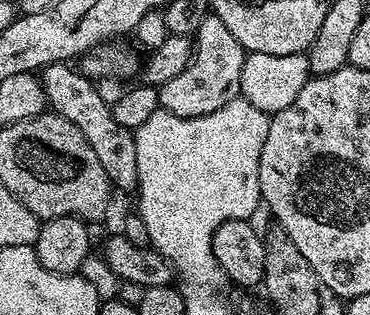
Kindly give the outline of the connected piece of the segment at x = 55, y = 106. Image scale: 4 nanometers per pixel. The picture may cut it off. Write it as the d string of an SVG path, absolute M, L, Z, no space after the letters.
M67 61L55 62L44 67L38 74L40 86L44 90L45 103L51 113L62 116L86 136L86 144L94 148L94 156L102 160L102 168L106 168L108 181L117 191L136 190L136 135L131 130L122 128L118 120L114 120L109 99L104 99L96 91L97 83L85 77Z

